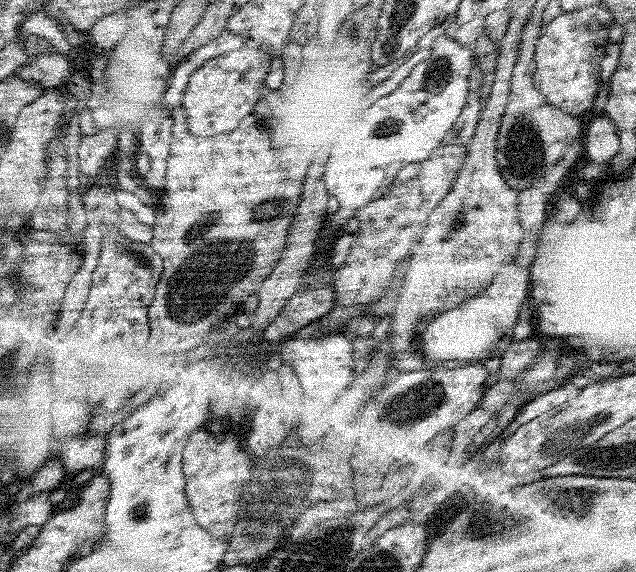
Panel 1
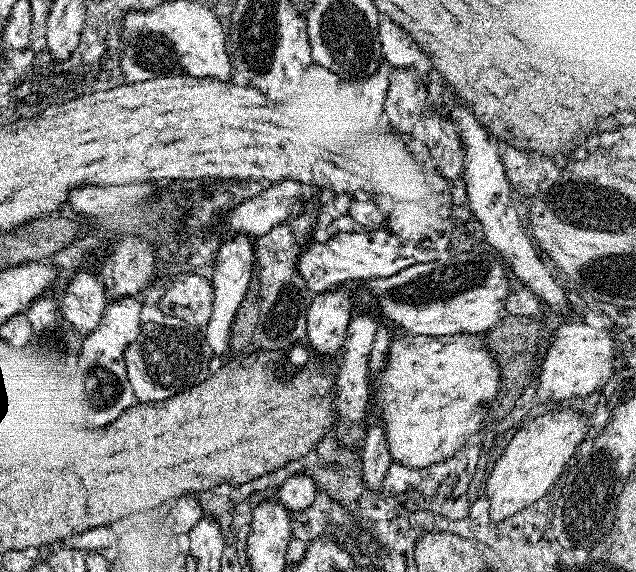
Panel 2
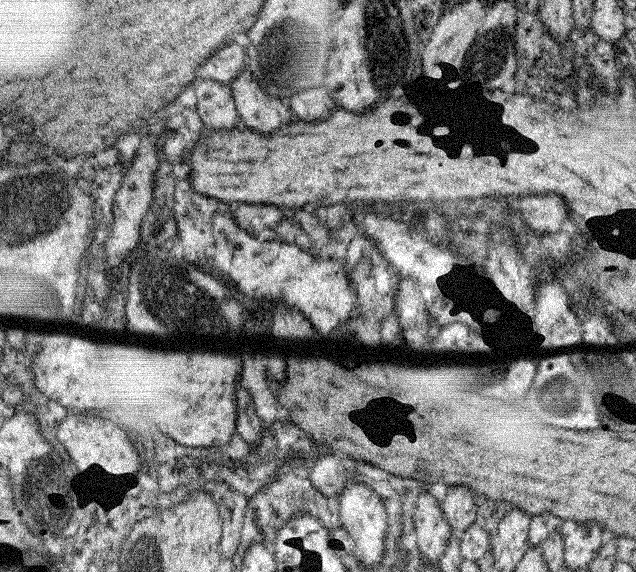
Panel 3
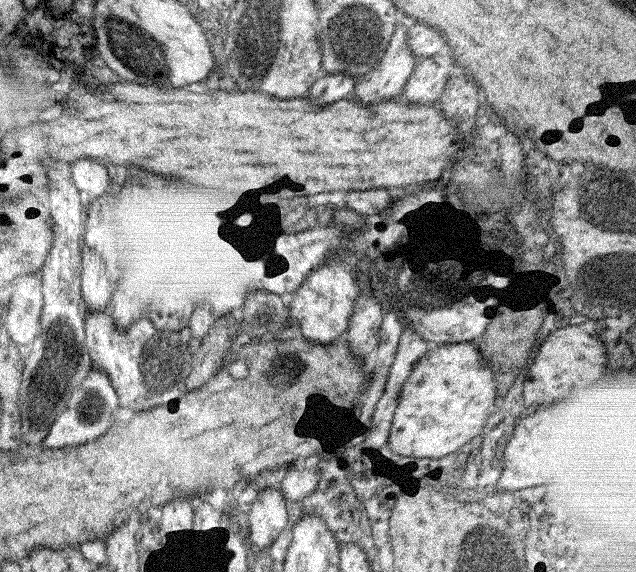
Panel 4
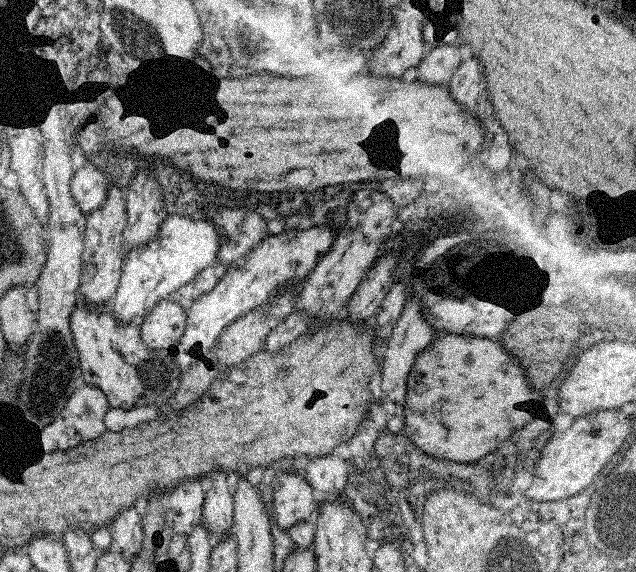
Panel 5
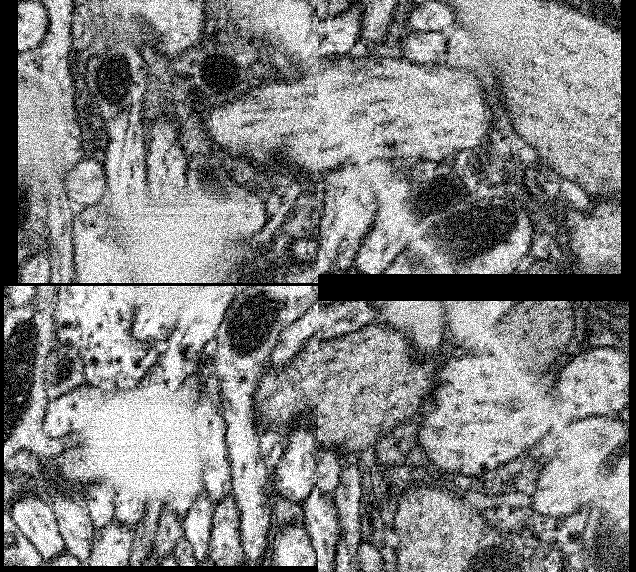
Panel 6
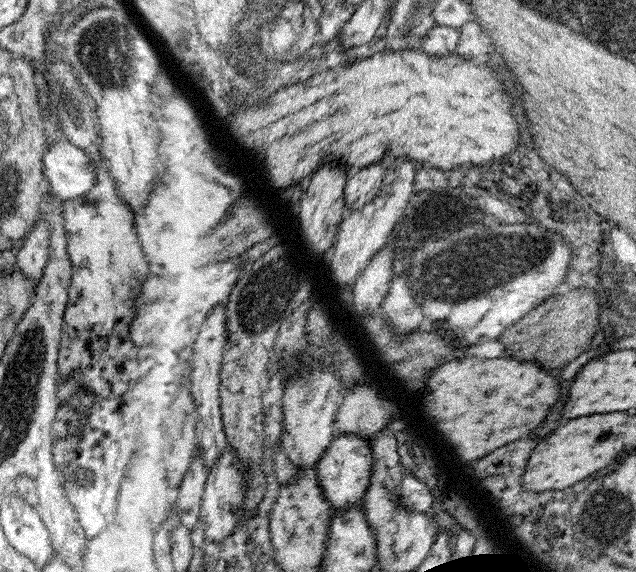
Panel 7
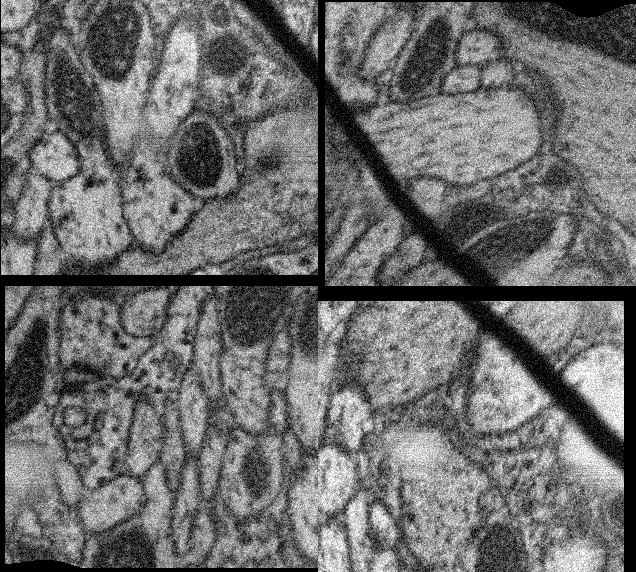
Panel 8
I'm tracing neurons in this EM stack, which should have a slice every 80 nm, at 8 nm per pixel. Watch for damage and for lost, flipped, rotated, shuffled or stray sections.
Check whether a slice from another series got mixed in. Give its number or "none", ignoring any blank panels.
1

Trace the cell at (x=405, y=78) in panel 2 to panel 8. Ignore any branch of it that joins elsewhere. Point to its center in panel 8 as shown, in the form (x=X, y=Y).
(x=464, y=79)

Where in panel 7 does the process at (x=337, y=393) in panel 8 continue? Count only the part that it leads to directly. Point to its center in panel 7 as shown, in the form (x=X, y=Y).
(x=362, y=417)

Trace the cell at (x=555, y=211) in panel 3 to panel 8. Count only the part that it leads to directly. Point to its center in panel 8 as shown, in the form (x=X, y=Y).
(x=54, y=157)

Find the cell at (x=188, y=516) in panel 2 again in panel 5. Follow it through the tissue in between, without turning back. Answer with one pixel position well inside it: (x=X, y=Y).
(x=187, y=499)

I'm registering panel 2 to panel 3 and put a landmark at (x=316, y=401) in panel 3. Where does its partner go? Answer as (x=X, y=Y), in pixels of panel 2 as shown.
(x=312, y=415)

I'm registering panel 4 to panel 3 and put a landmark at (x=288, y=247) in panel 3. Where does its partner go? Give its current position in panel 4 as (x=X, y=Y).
(x=324, y=229)

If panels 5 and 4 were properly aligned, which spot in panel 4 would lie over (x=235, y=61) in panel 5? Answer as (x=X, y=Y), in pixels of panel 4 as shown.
(x=237, y=75)

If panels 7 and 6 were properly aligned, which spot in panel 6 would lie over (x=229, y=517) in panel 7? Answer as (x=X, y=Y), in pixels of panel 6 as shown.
(x=237, y=539)

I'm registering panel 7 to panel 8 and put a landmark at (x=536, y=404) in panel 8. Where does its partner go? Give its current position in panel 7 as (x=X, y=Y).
(x=507, y=437)

